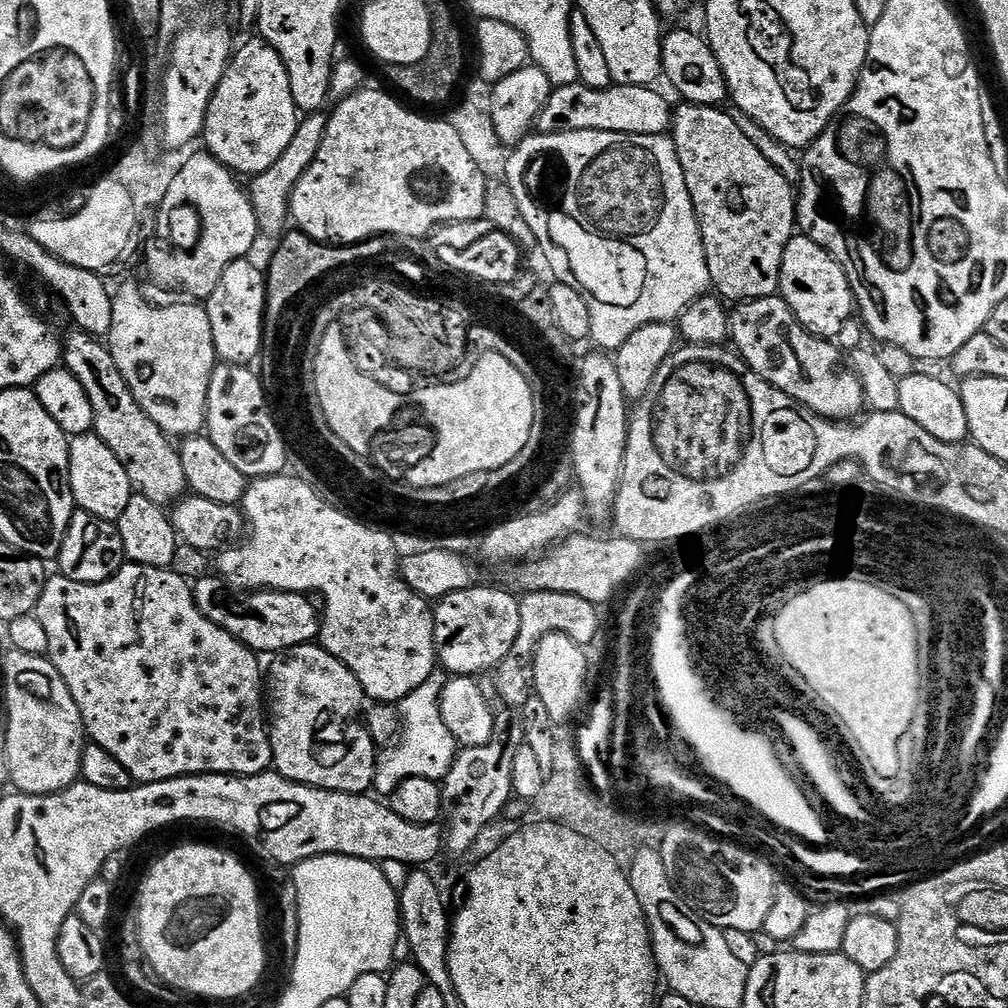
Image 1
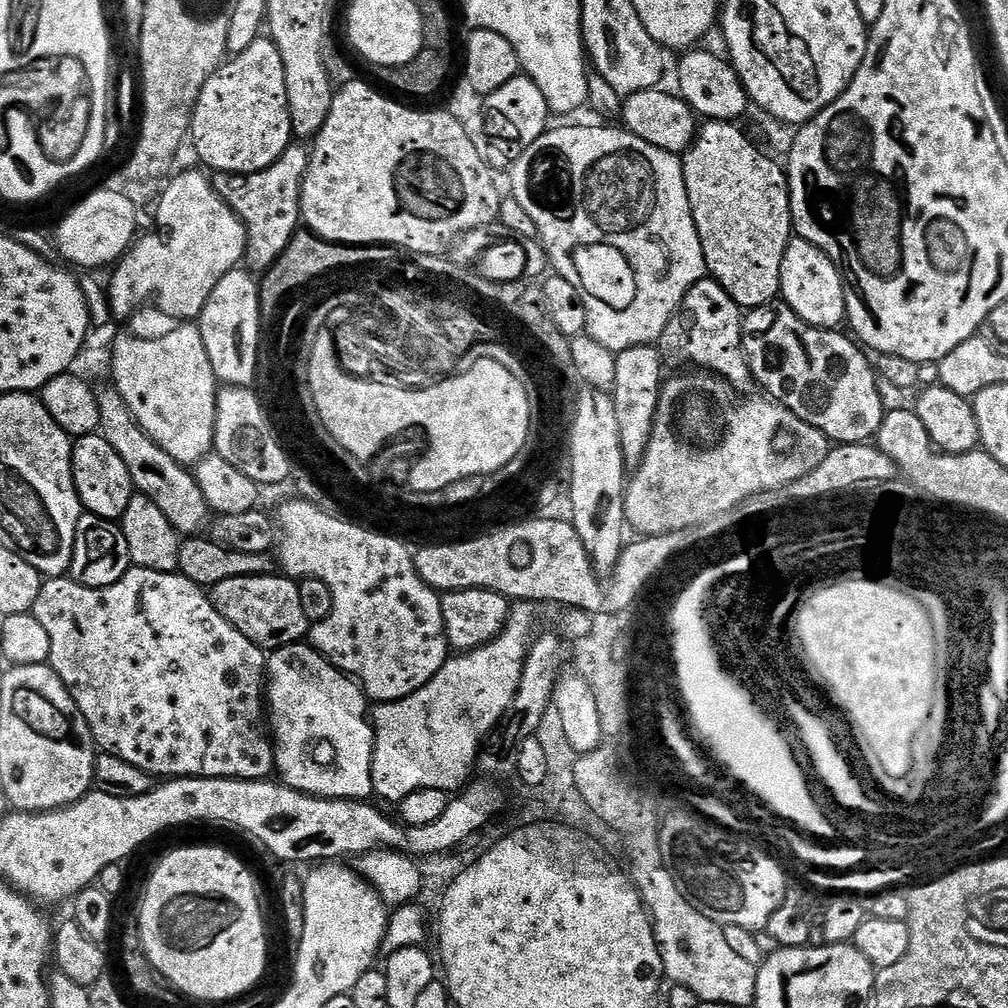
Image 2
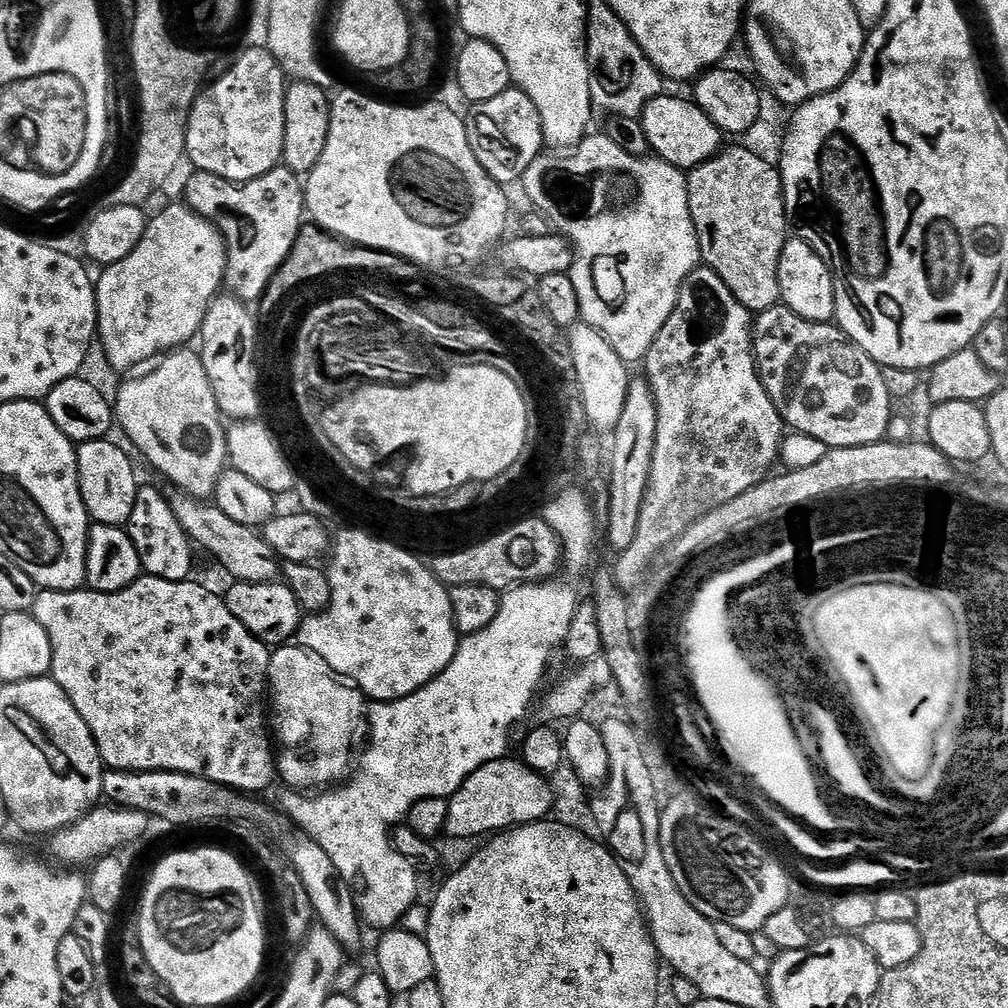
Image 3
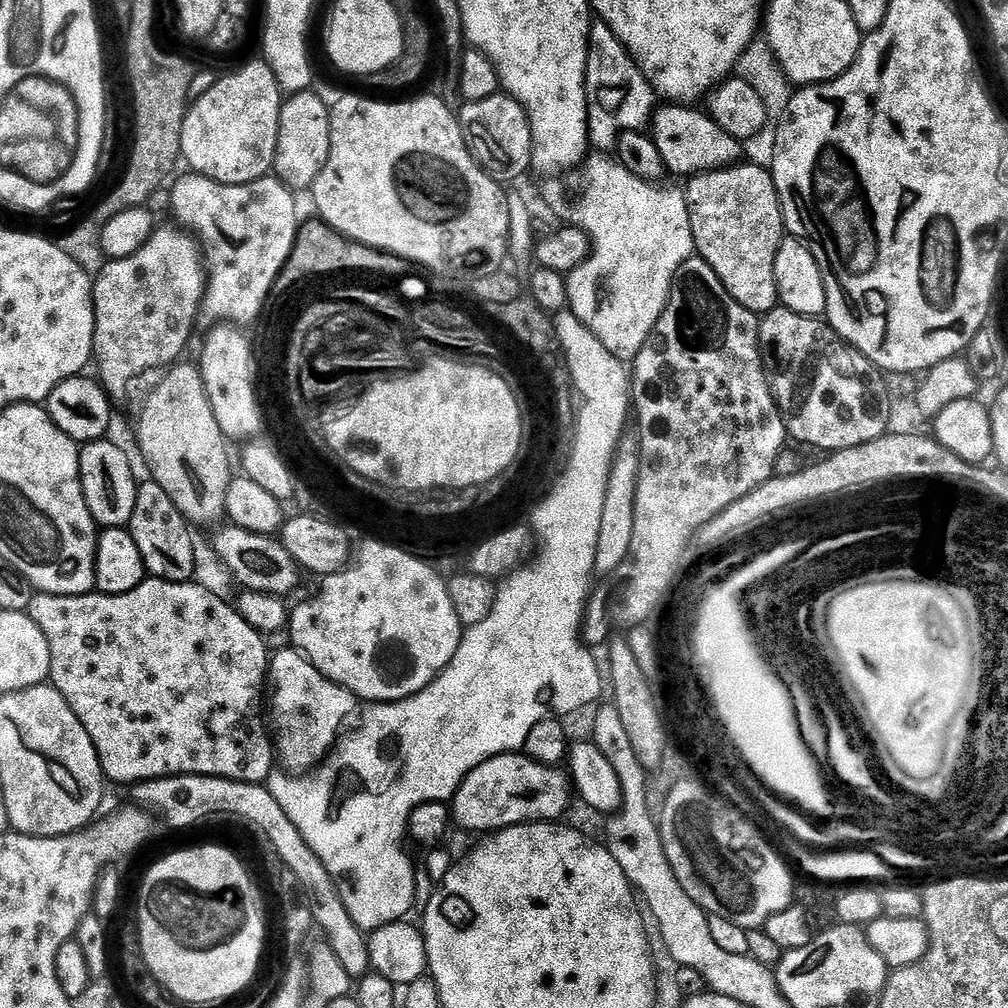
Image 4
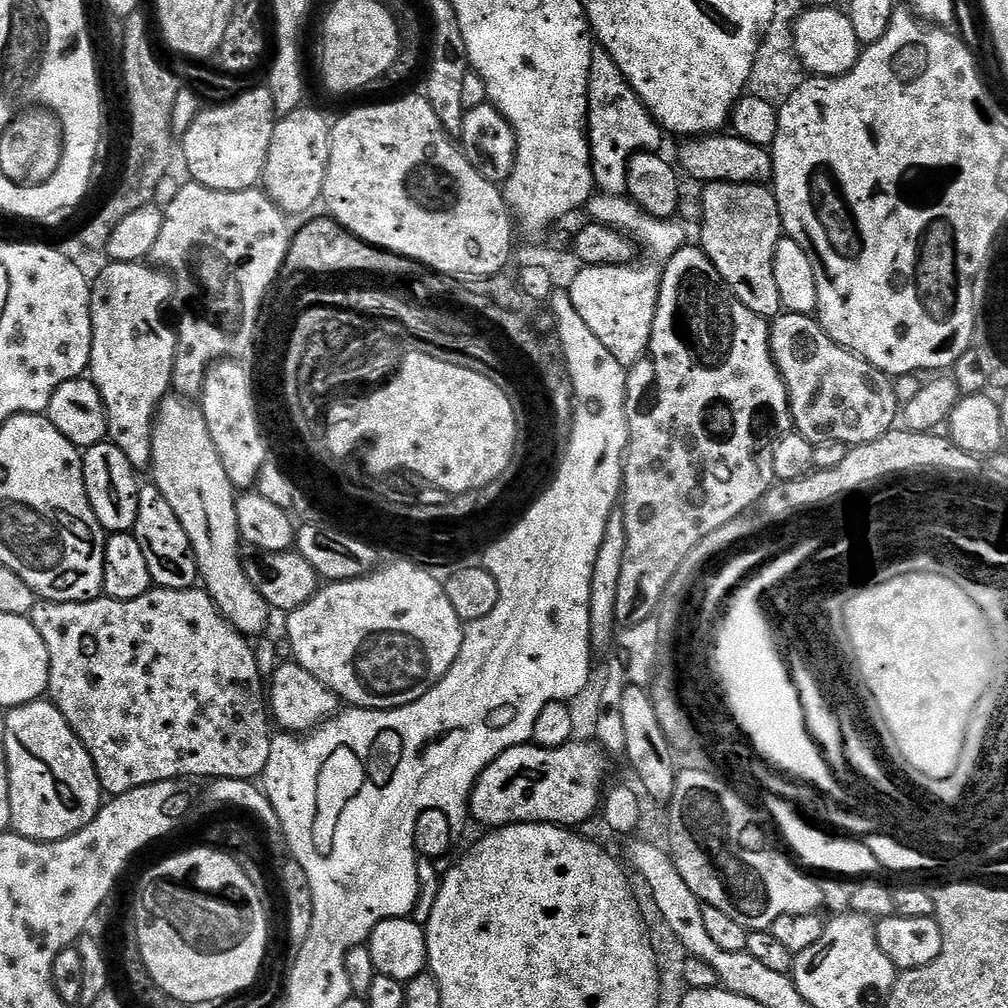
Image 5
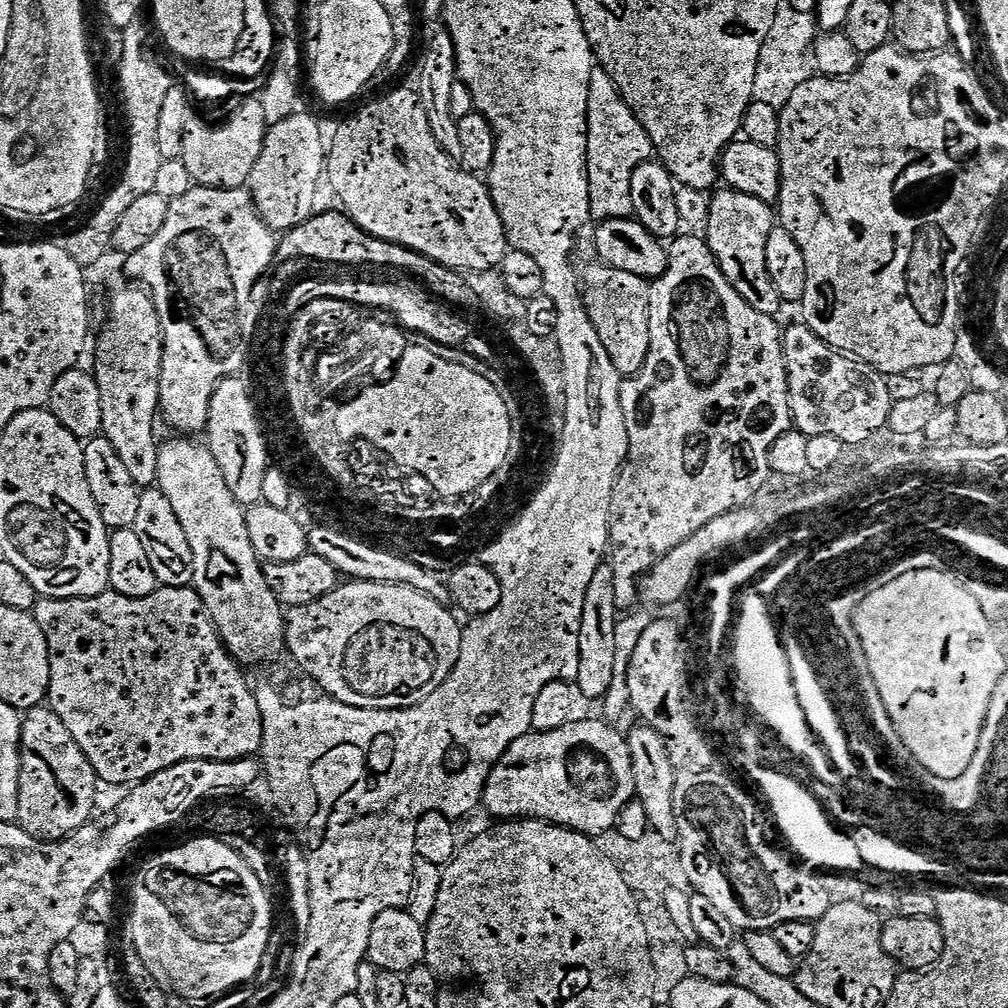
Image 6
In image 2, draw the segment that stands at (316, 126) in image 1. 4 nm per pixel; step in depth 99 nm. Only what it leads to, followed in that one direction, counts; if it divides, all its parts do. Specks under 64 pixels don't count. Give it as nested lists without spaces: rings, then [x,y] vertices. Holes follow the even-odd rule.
[[[293,142],[287,150],[278,157],[270,166],[266,166],[257,172],[244,174],[216,174],[211,177],[212,184],[216,187],[216,193],[234,210],[234,214],[244,223],[244,229],[248,235],[247,263],[252,263],[253,269],[266,270],[286,250],[290,238],[298,231],[302,224],[300,214],[300,187],[304,184],[304,175],[308,169],[308,157],[310,148],[307,143]]]

